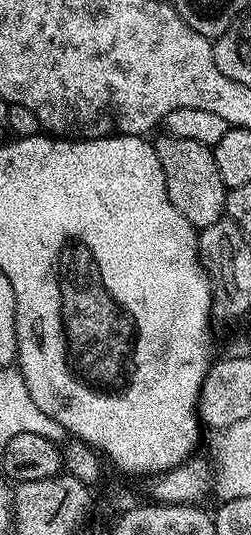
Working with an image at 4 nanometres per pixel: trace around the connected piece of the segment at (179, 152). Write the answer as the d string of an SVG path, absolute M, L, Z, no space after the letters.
M165 133L153 140L154 152L162 166L164 181L168 189L168 201L190 222L195 229L208 229L218 218L226 215L226 197L228 188L222 180L220 169L216 165L213 150L200 141L184 141Z

